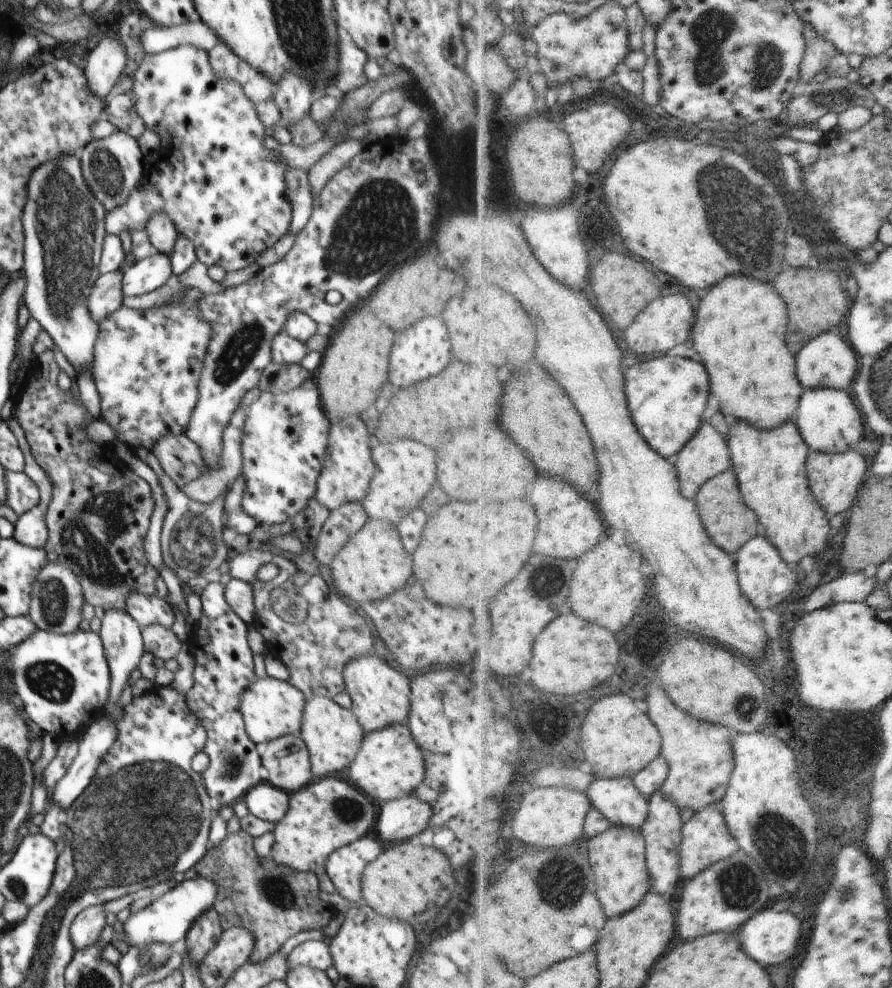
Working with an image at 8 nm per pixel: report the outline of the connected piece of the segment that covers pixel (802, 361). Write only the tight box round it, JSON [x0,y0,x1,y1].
[797,332,858,390]

